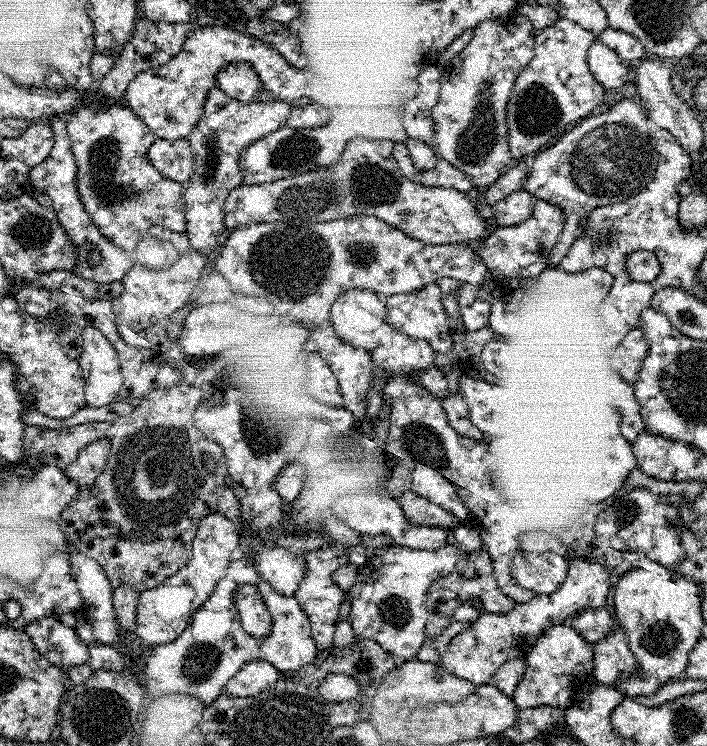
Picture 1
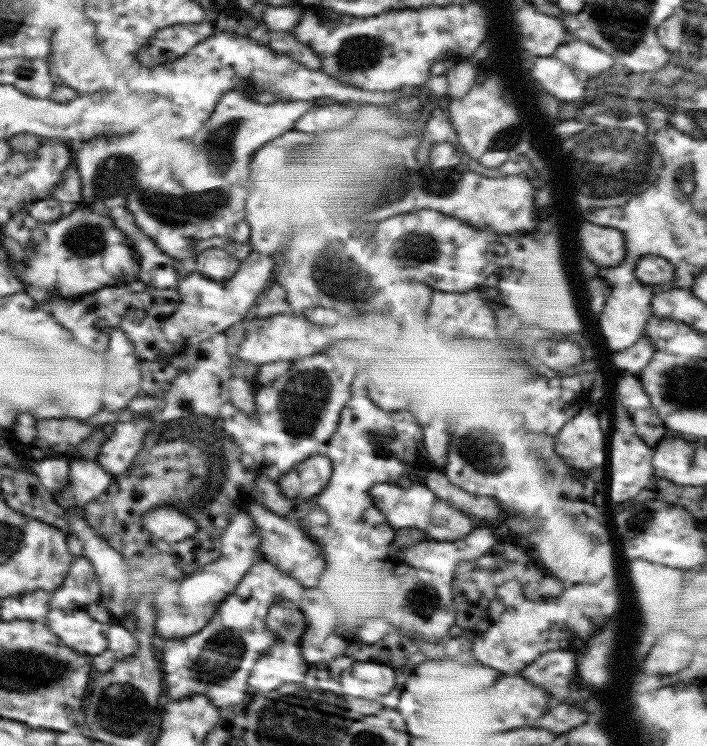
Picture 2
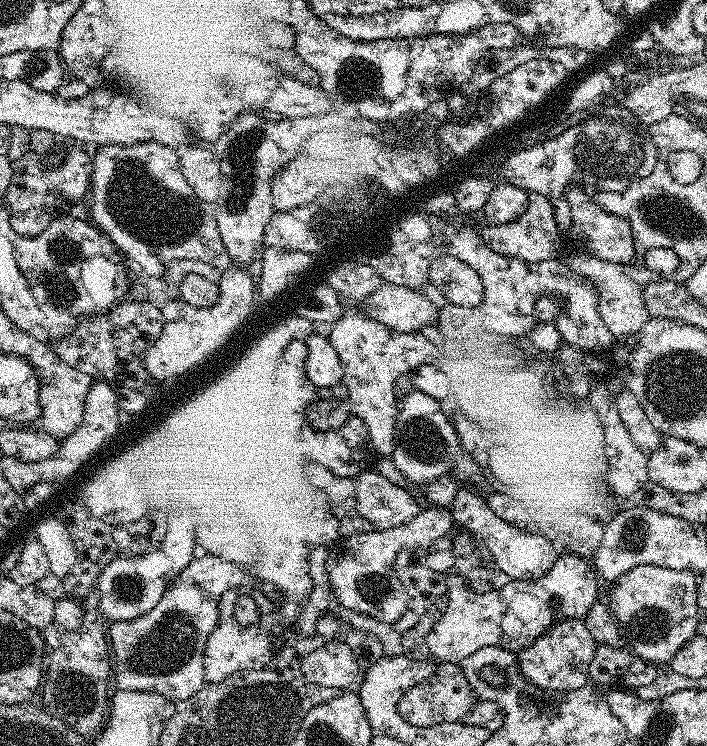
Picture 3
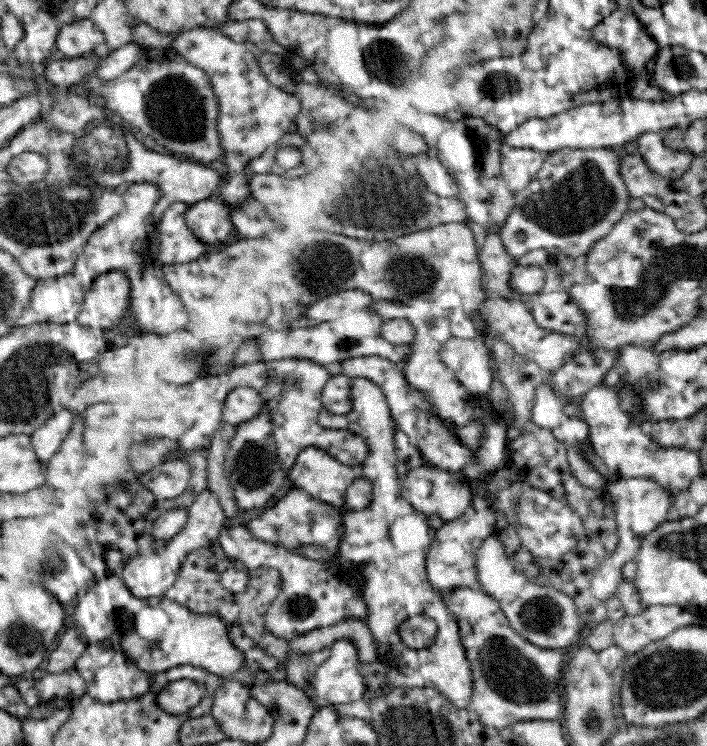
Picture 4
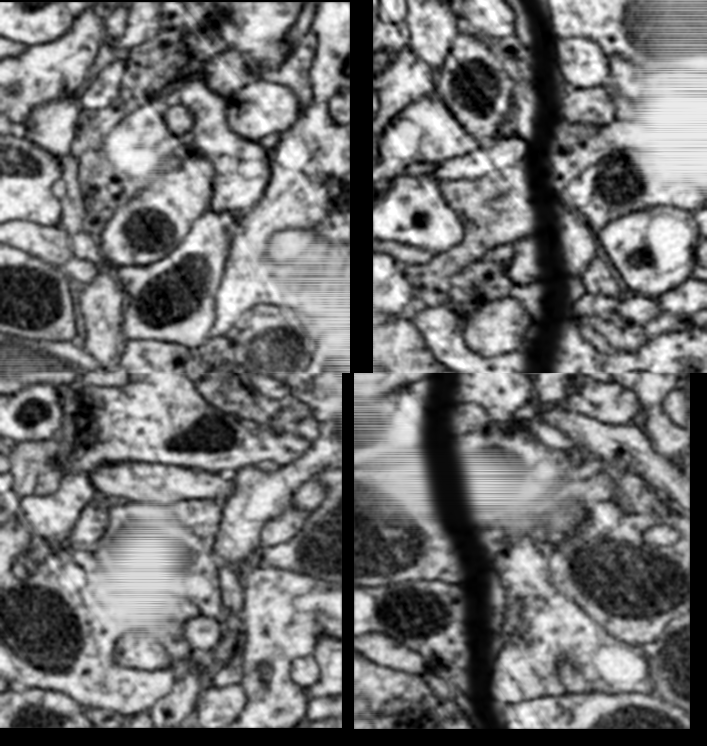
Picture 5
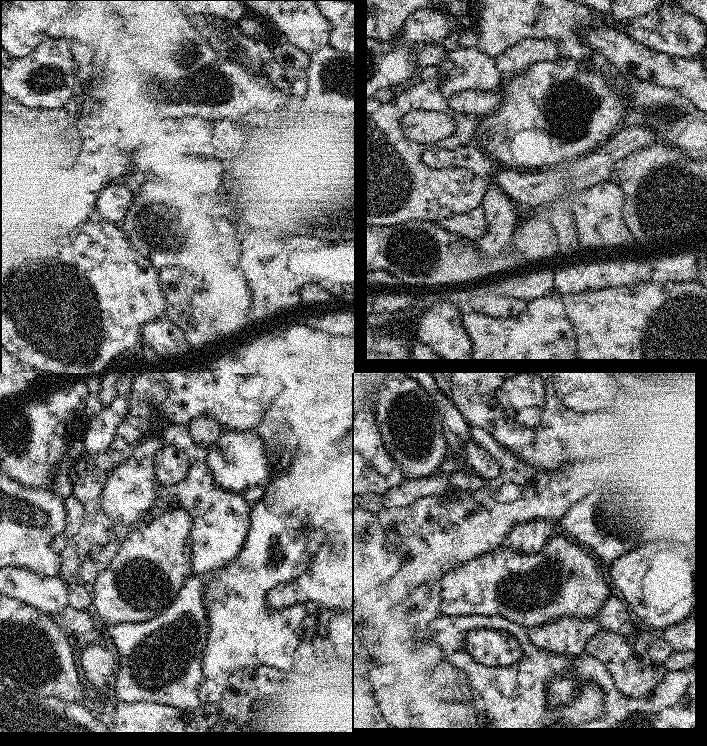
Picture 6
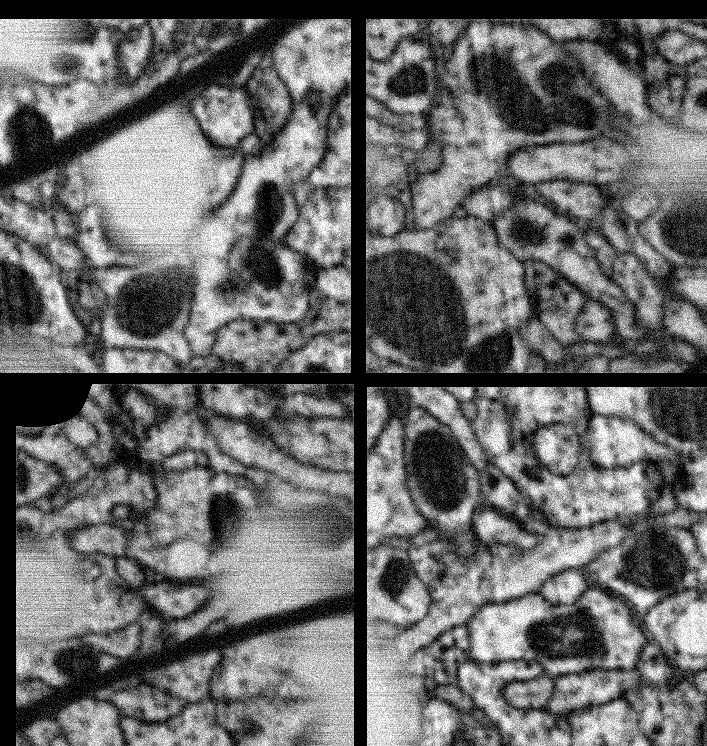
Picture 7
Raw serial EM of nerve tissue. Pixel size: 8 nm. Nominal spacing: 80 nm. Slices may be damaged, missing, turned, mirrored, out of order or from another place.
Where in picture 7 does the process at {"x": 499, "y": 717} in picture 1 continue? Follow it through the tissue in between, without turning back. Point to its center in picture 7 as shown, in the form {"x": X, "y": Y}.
{"x": 440, "y": 720}

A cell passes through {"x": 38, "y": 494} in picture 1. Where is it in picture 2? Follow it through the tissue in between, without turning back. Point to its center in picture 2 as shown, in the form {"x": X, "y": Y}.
{"x": 88, "y": 481}

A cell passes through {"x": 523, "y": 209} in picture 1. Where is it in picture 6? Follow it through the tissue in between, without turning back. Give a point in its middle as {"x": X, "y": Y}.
{"x": 535, "y": 241}

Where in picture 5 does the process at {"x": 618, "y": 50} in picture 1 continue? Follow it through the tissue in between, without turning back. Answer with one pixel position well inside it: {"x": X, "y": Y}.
{"x": 609, "y": 402}

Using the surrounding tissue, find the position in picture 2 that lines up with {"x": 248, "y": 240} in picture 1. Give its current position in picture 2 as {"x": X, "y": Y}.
{"x": 311, "y": 247}

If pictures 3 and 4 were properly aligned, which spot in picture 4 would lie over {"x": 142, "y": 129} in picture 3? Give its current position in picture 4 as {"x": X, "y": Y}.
{"x": 578, "y": 129}

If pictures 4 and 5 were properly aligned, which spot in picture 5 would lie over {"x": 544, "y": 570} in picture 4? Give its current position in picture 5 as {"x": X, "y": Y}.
{"x": 144, "y": 187}

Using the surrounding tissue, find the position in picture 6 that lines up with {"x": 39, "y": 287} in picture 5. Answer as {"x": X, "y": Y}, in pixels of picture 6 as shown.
{"x": 35, "y": 641}

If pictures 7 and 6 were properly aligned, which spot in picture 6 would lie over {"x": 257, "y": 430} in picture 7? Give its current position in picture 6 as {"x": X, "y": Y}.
{"x": 601, "y": 21}

